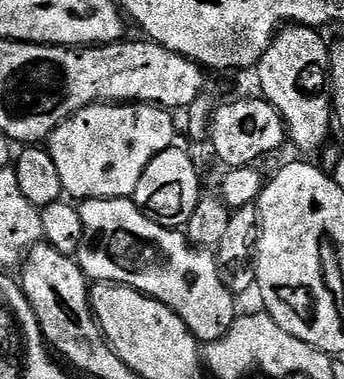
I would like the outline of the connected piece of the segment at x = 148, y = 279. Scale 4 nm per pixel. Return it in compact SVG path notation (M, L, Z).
M89 198L79 203L78 209L82 218L82 244L78 261L80 268L84 272L84 277L96 284L115 284L118 286L131 286L133 290L137 290L139 294L146 294L150 298L157 298L163 306L169 306L176 315L183 320L186 328L190 328L192 335L201 343L207 344L218 340L222 336L226 336L226 332L230 328L230 324L238 317L238 309L236 310L237 299L222 284L222 280L218 276L218 264L216 263L215 253L211 249L203 246L193 246L188 240L187 233L181 232L179 229L171 226L163 226L154 220L150 220L136 207L132 198Z

